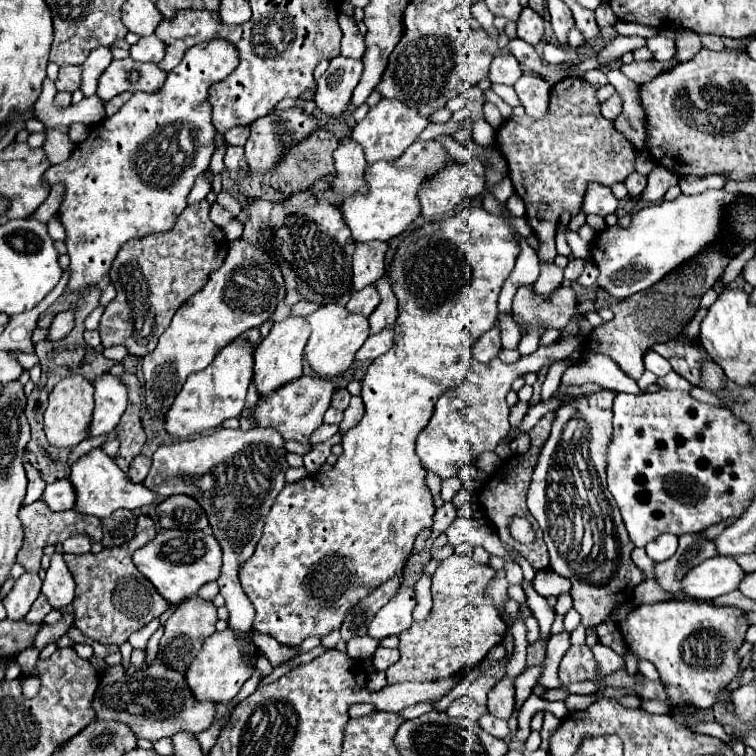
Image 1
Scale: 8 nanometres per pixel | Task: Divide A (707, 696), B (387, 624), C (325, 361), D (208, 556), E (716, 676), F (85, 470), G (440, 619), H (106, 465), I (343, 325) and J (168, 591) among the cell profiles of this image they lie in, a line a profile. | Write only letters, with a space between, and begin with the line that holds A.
A E
B
C I
D J
F H
G

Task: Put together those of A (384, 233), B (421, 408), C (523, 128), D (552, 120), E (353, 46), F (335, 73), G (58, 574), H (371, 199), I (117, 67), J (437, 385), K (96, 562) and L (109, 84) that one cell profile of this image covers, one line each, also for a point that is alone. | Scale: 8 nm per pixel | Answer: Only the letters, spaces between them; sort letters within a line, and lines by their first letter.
A H
B J
C D
E
F
G
I L
K

